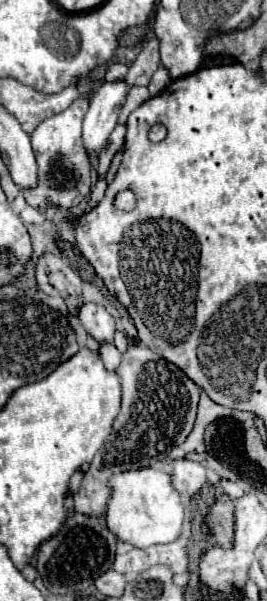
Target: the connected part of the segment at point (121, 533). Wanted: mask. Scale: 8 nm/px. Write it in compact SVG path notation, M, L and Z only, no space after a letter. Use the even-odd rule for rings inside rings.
M138 469L114 475L110 479L112 499L106 509L108 529L134 547L150 547L156 543L172 543L182 535L186 509L172 485L172 475L160 469Z

